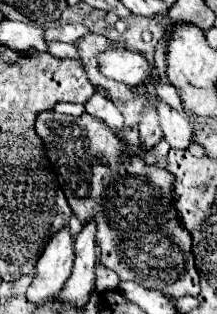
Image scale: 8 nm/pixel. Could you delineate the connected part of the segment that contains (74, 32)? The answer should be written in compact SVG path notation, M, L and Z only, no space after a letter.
M68 24L68 26L44 30L44 40L46 40L46 42L68 42L68 44L72 44L74 40L82 38L86 32L88 32L86 26L74 26L74 24Z

